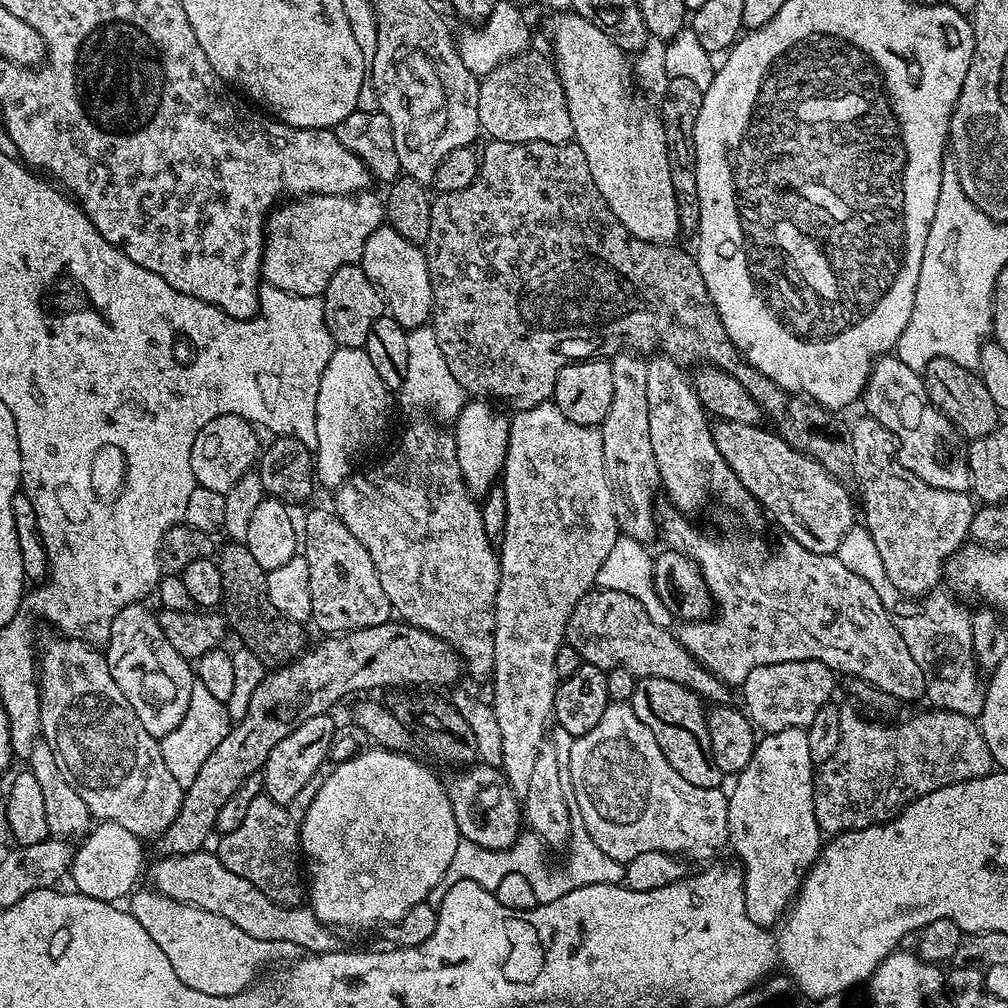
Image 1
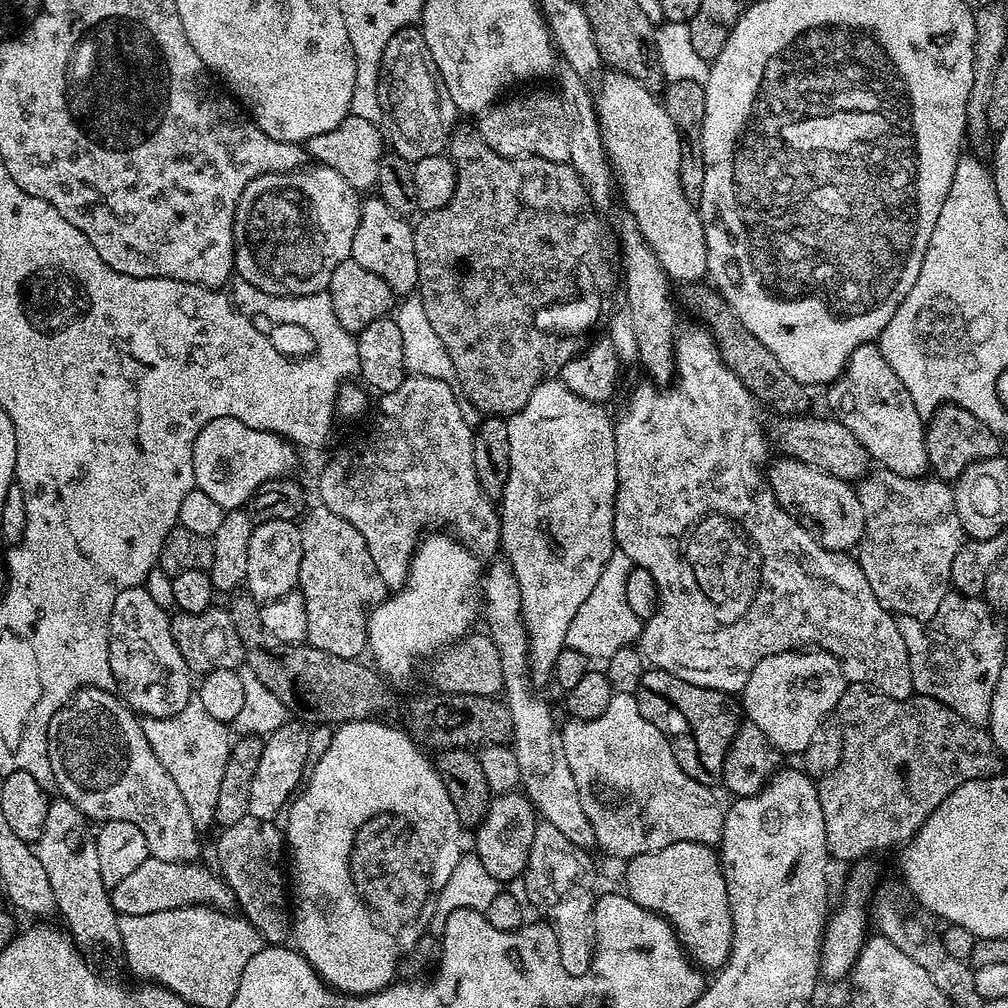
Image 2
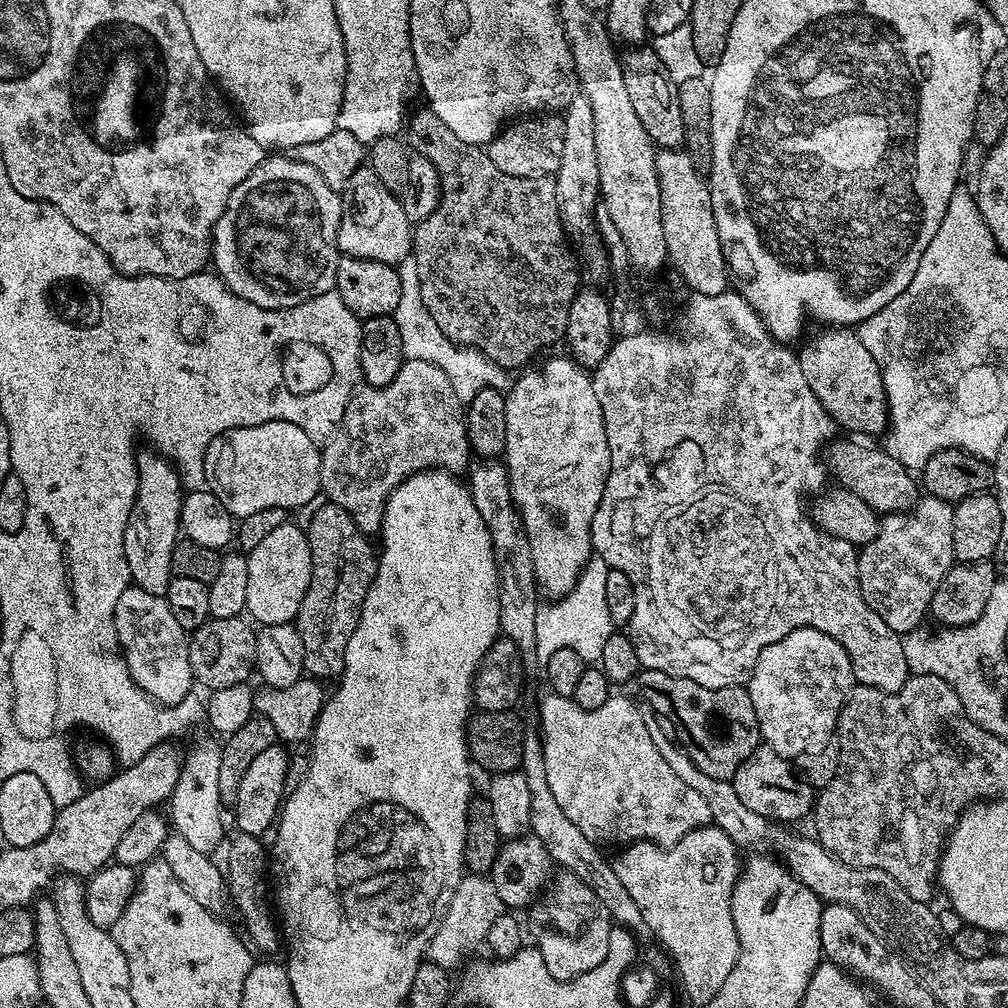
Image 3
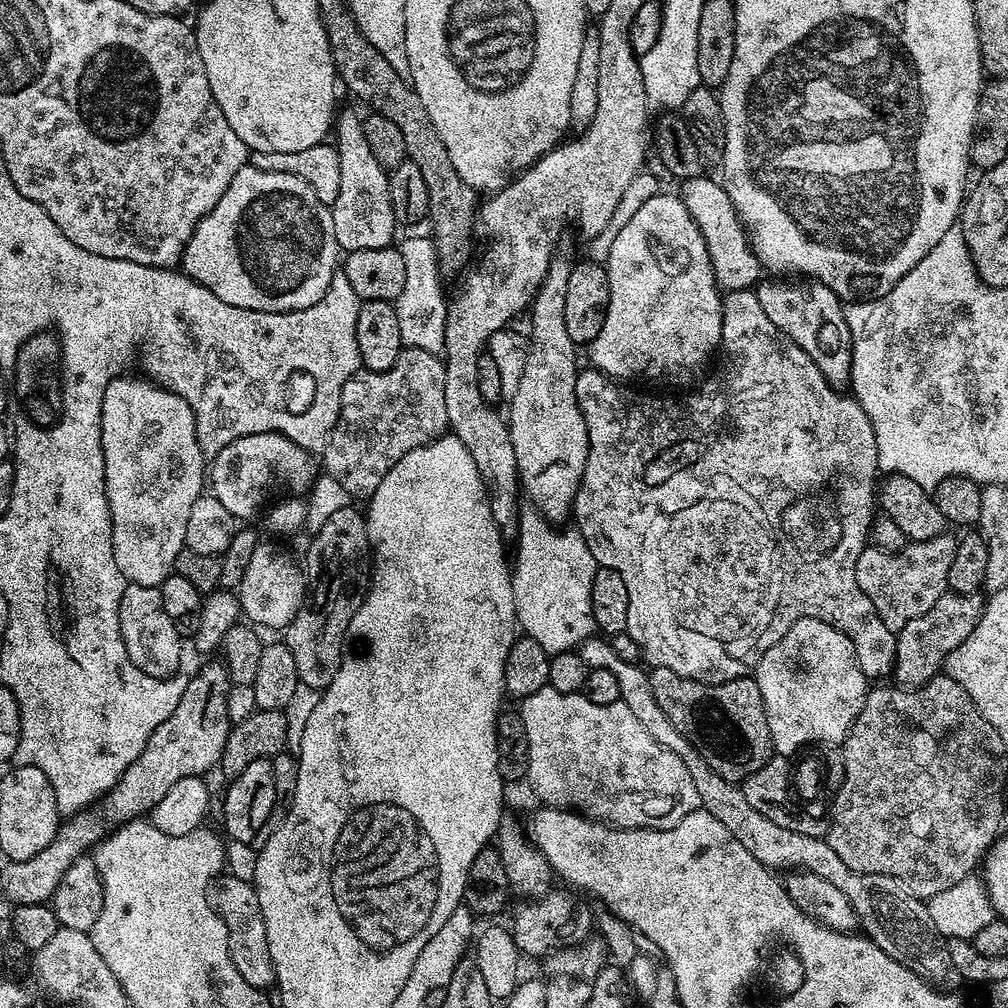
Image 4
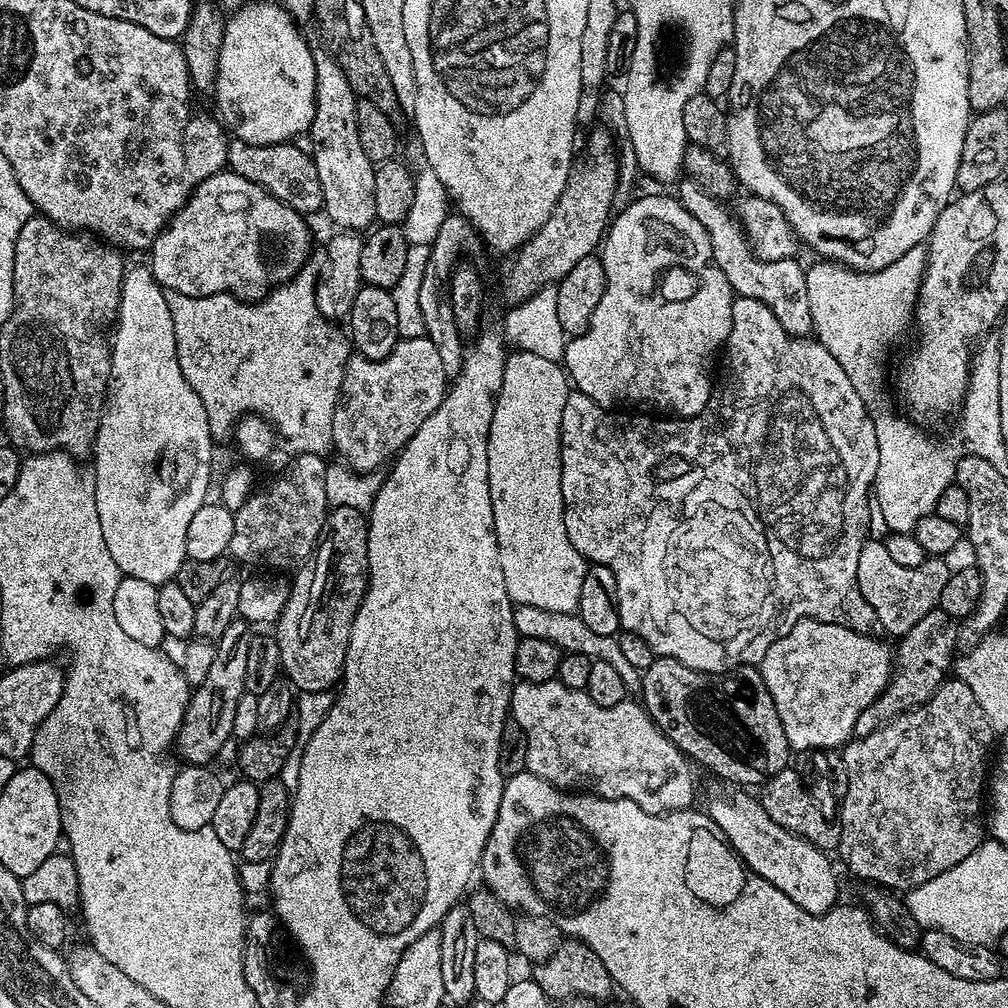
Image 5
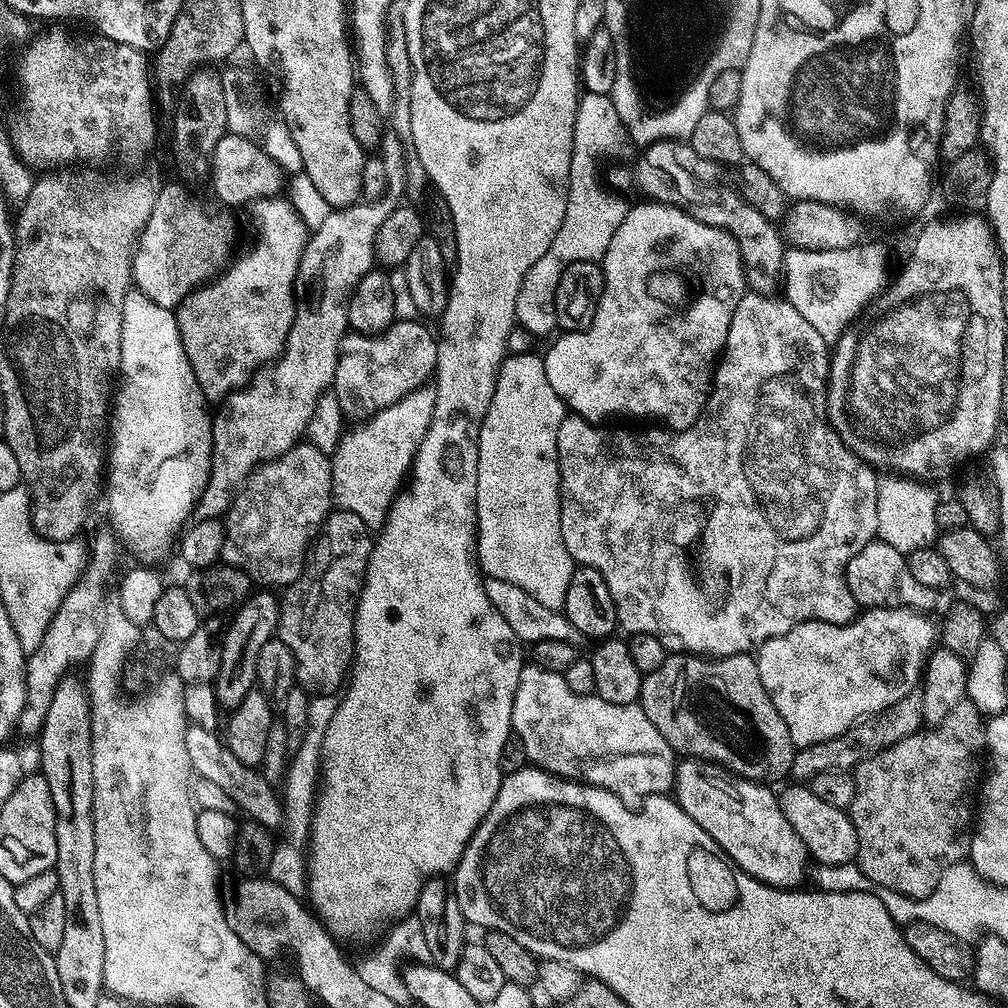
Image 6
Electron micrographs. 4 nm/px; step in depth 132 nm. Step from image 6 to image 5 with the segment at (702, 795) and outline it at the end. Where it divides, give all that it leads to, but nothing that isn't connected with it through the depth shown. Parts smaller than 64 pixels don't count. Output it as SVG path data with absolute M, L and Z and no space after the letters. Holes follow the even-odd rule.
M736 790L733 796L716 796L706 805L710 819L720 827L720 833L728 839L728 844L739 854L744 865L754 874L766 878L770 886L782 890L790 902L794 902L811 916L826 914L837 907L840 884L836 872L828 861L829 853L814 846L810 841L795 836L790 830L778 826L766 810L762 810L755 795L747 796L747 791Z

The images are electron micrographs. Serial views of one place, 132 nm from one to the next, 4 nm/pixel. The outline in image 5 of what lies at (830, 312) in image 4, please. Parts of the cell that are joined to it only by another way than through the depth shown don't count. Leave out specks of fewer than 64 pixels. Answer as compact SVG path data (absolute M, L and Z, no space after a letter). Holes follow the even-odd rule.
M684 178L679 181L678 199L708 231L710 242L713 244L713 258L726 274L726 282L730 282L736 296L754 298L762 302L782 322L782 330L792 336L808 336L812 332L812 319L810 318L810 302L806 298L806 268L799 264L799 259L779 260L770 262L758 258L748 244L748 236L744 227L735 215L728 213L728 208L723 199L706 194L698 182Z

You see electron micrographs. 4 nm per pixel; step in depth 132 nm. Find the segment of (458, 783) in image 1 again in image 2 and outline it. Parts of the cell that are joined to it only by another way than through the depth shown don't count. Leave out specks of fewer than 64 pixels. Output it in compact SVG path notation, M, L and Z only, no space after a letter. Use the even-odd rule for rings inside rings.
M523 791L502 792L493 799L492 806L484 816L484 821L474 830L476 849L474 855L486 866L495 880L516 882L523 877L530 858L530 848L534 843L534 832L538 823L538 813Z

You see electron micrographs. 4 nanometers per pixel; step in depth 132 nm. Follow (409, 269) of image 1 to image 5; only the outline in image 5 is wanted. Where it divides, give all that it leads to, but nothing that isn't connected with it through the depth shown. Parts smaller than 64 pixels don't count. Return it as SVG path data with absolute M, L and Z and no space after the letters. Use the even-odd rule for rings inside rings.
M329 52L315 53L316 57L316 109L312 119L310 137L312 148L310 155L318 170L318 182L322 182L324 199L323 215L328 215L340 230L357 234L373 227L376 220L374 210L374 174L375 167L370 158L366 158L362 146L358 143L358 126L354 126L354 110L357 97L352 93L342 66Z

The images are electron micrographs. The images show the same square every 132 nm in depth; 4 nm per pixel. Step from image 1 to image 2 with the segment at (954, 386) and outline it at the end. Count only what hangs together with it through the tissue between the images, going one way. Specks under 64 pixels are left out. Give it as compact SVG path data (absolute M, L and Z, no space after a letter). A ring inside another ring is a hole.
M941 404L931 416L927 417L924 429L924 441L928 451L931 475L936 475L940 479L937 481L940 482L956 481L962 474L962 470L966 470L974 462L1001 455L1000 440L1001 437L990 431L982 422L978 422L978 418L974 418L974 414L970 414L970 410L966 410L957 404Z

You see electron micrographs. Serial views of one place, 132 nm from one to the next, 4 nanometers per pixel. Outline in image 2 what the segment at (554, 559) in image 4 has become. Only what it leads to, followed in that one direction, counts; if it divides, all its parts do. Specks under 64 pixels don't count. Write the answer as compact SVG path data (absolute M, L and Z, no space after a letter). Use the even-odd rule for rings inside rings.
M619 550L613 551L610 562L602 570L602 578L598 578L598 583L594 590L590 590L590 598L578 606L578 614L570 622L570 630L566 630L565 648L578 650L578 654L588 657L589 661L607 662L611 656L618 654L618 650L635 645L640 639L640 630L642 627L641 617L636 615L634 610L630 610L630 602L626 602L626 578L630 578L633 570L633 562L625 552Z

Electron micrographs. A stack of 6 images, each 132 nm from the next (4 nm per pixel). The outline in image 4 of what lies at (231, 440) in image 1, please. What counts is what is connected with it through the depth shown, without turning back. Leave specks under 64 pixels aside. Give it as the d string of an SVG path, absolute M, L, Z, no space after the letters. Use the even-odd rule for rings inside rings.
M280 432L250 434L230 442L230 446L211 457L210 492L237 521L248 522L260 507L271 505L285 494L307 493L318 475L317 461L315 464L312 460L313 453L290 442Z

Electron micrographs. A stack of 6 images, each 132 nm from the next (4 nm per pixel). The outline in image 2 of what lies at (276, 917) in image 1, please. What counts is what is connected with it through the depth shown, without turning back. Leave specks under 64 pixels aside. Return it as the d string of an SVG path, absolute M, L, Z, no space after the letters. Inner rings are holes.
M150 858L142 862L142 866L138 866L138 870L132 871L127 878L122 878L122 882L111 885L113 909L124 918L193 906L207 906L217 912L231 913L235 909L232 907L237 907L238 904L236 896L219 871L211 870L203 868L200 862L179 864Z

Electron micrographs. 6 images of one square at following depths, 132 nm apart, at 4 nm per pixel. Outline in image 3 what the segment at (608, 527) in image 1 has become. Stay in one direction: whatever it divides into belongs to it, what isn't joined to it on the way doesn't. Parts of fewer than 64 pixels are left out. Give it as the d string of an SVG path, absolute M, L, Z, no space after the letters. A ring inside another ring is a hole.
M564 356L546 361L541 368L529 367L520 374L525 376L515 377L505 395L506 442L502 460L508 466L510 494L530 542L536 583L548 598L566 595L592 559L594 510L598 510L598 502L602 502L602 490L606 490L606 478L610 474L610 446L606 442L602 406L594 395L592 377L575 360Z

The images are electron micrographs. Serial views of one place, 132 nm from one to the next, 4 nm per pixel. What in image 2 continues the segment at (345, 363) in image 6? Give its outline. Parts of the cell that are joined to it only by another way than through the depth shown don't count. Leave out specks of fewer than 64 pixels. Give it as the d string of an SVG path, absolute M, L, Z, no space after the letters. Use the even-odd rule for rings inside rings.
M408 374L405 375L402 386L398 386L398 390L383 393L379 400L380 405L376 408L376 417L373 418L368 433L361 440L356 440L353 444L338 449L333 454L332 461L321 470L319 503L323 507L334 510L334 514L338 514L338 518L346 518L346 522L350 522L350 526L354 526L354 530L360 532L360 539L368 551L367 559L370 561L378 580L381 580L388 587L388 590L399 590L408 583L408 567L412 565L412 555L416 553L418 541L429 530L447 530L460 543L465 544L477 558L495 557L501 551L500 513L497 505L483 493L482 487L479 485L477 471L474 468L474 442L472 441L474 428L469 420L462 418L462 410L458 410L457 389L438 378Z

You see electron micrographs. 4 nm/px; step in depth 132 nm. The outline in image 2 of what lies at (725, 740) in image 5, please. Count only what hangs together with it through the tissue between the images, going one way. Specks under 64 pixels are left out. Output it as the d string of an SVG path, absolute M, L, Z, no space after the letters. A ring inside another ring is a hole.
M653 667L644 671L634 695L638 710L672 744L674 758L684 773L699 784L719 785L724 779L726 750L730 750L730 742L742 723L737 697L706 686L694 686L694 682L682 682L682 678Z

